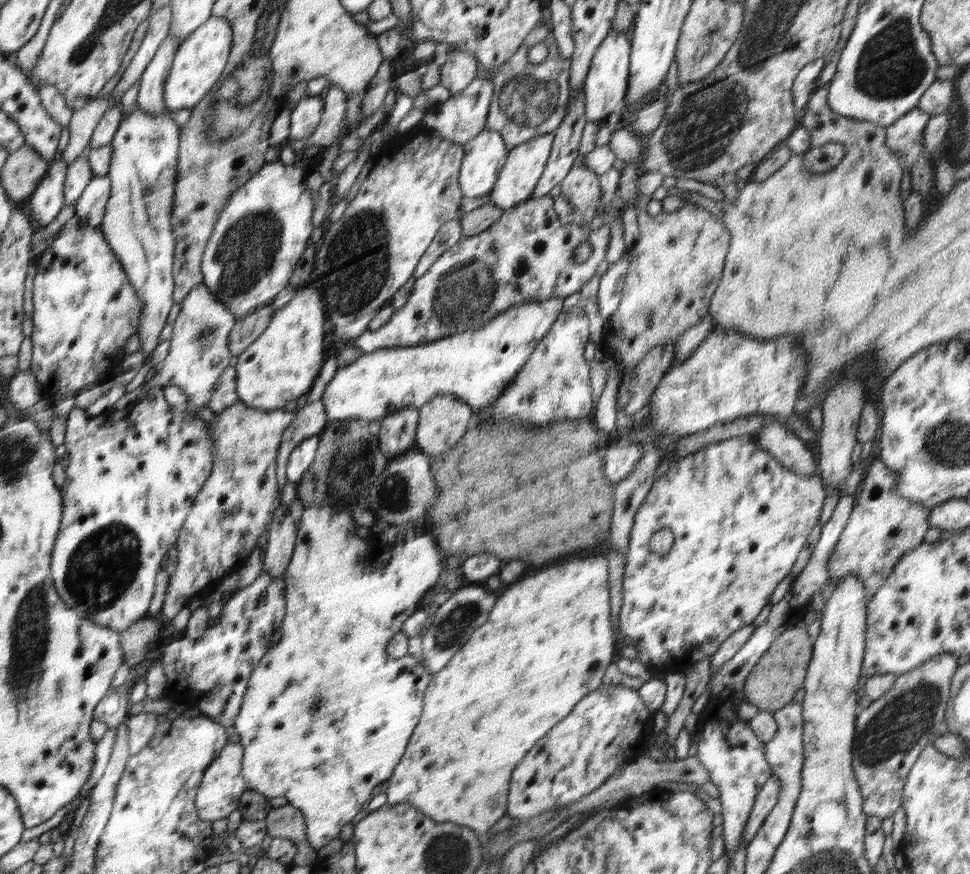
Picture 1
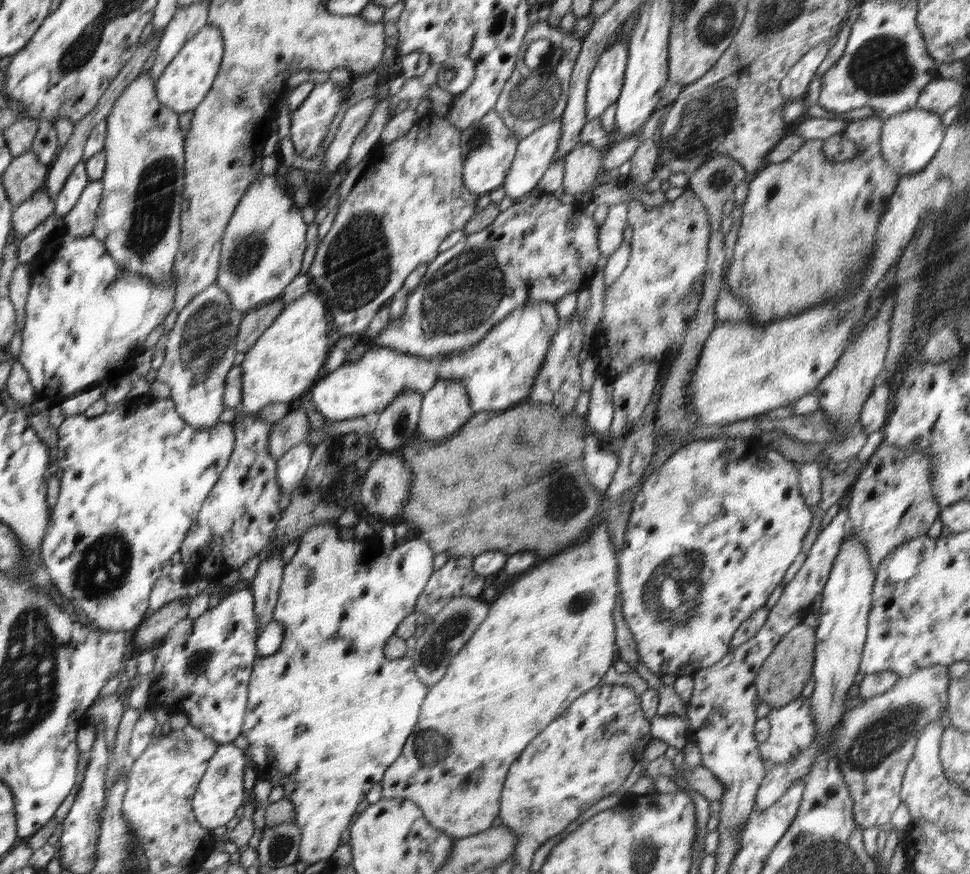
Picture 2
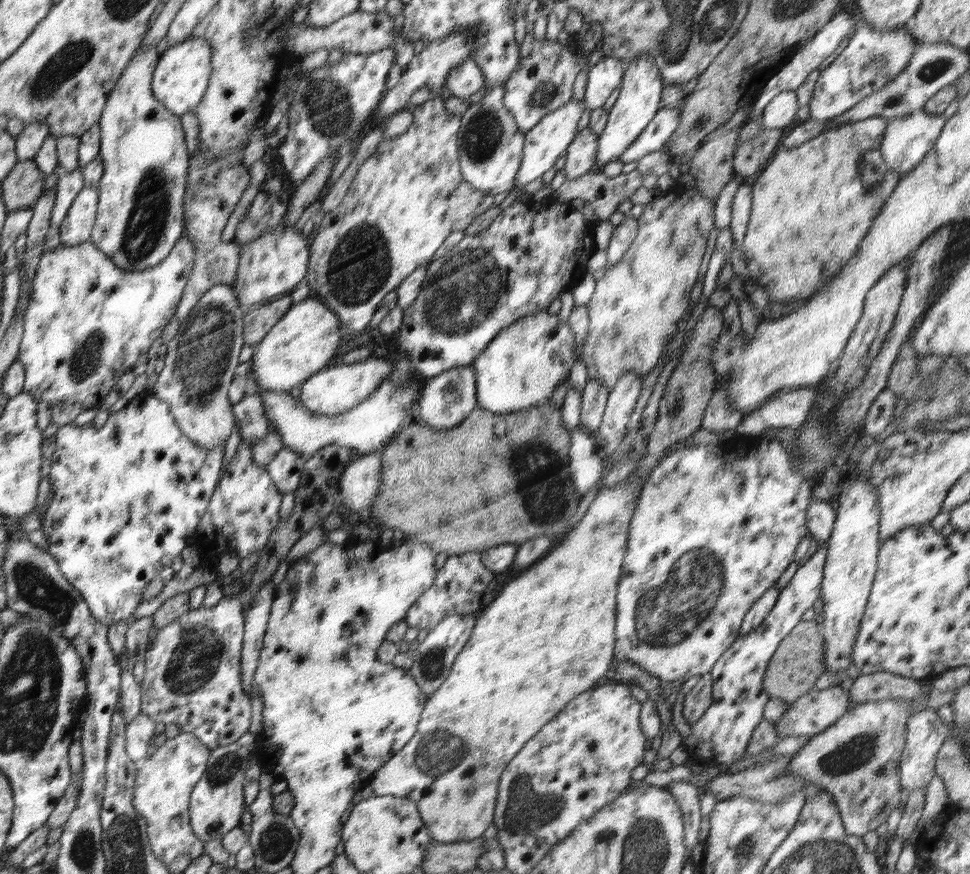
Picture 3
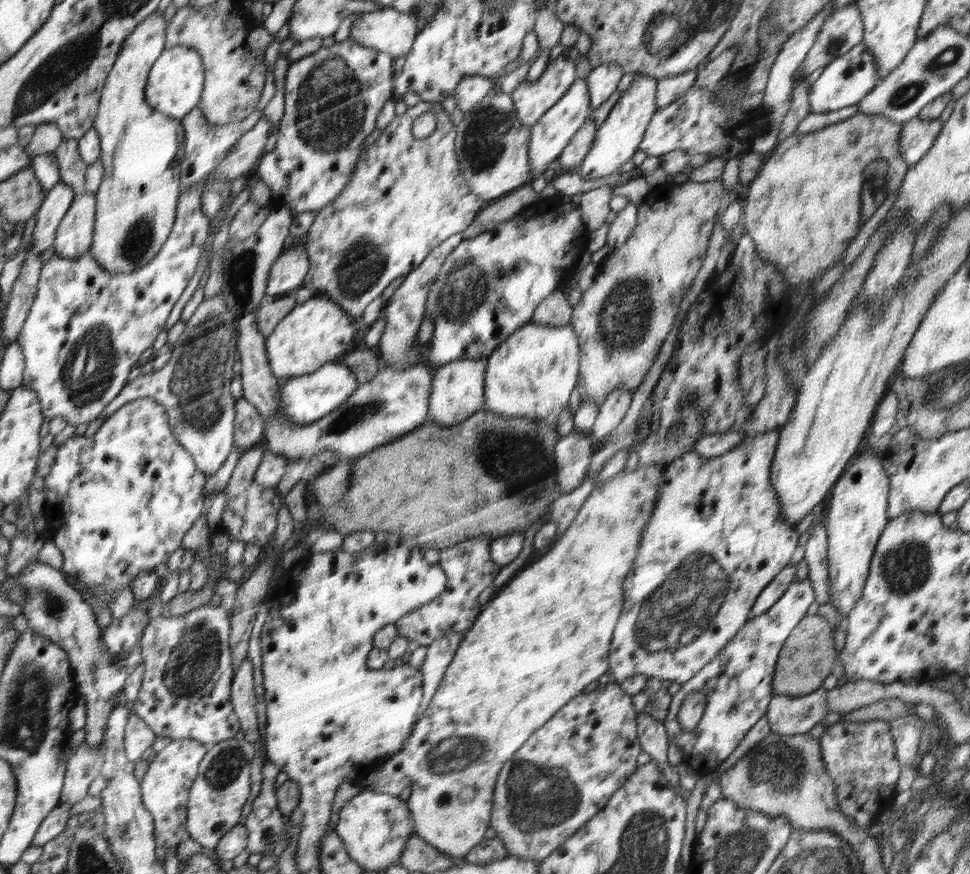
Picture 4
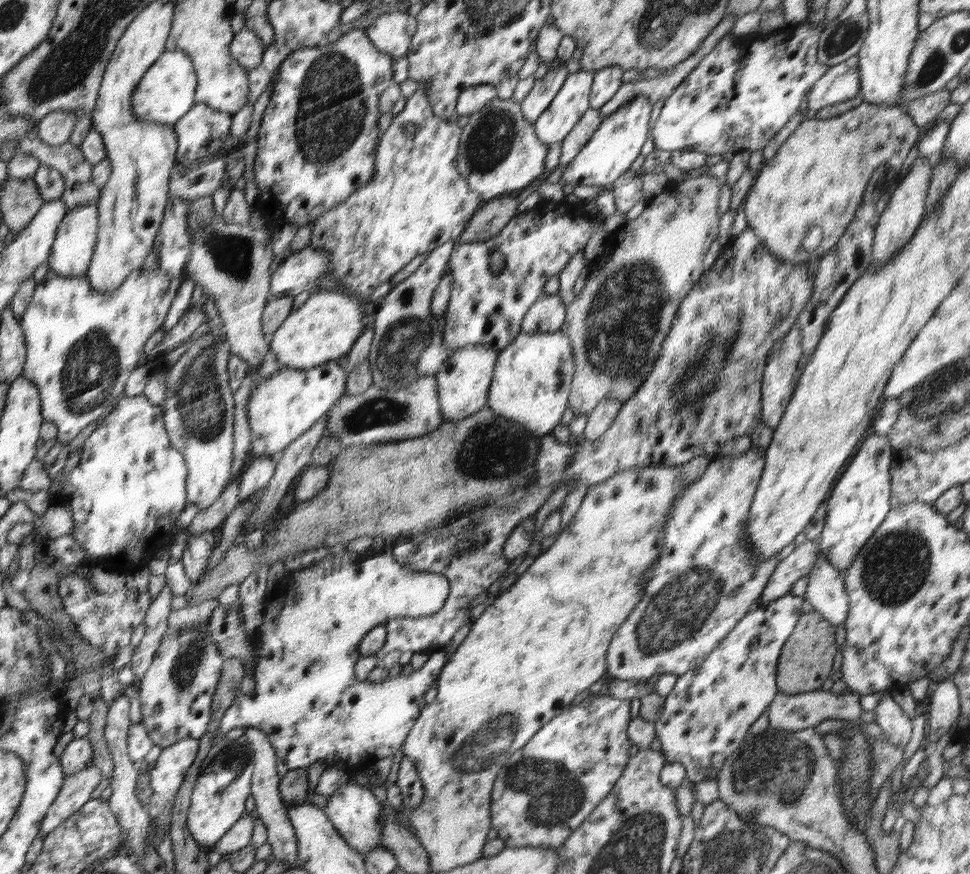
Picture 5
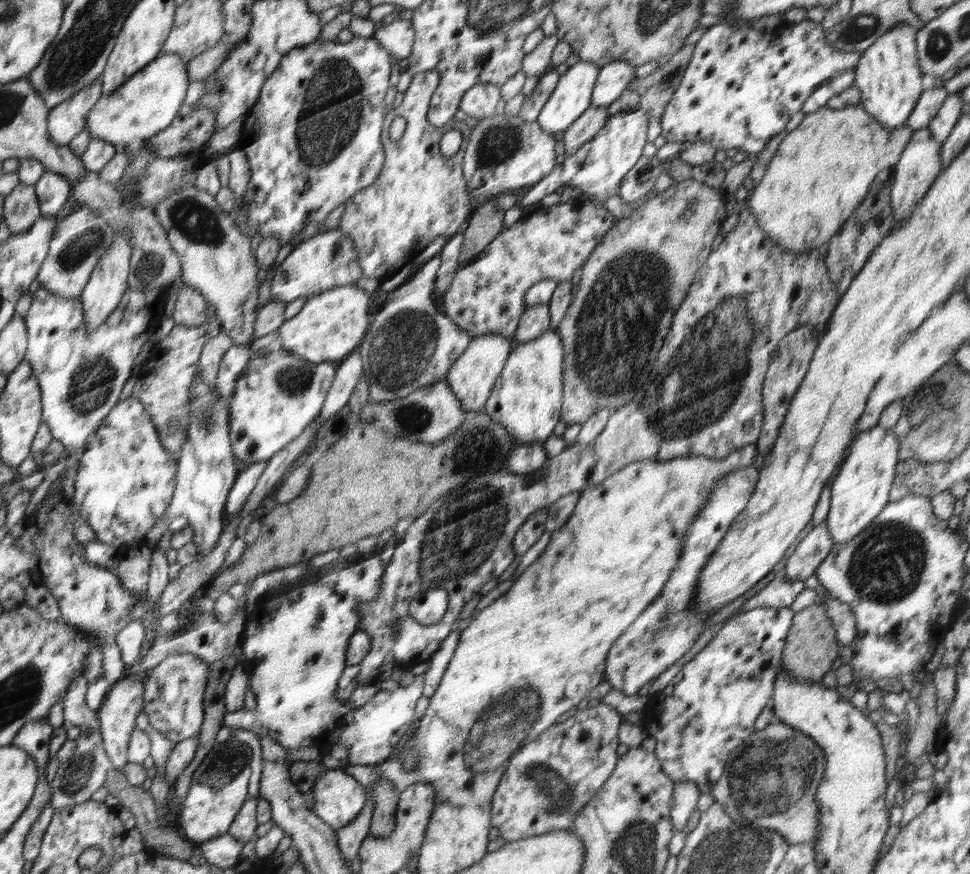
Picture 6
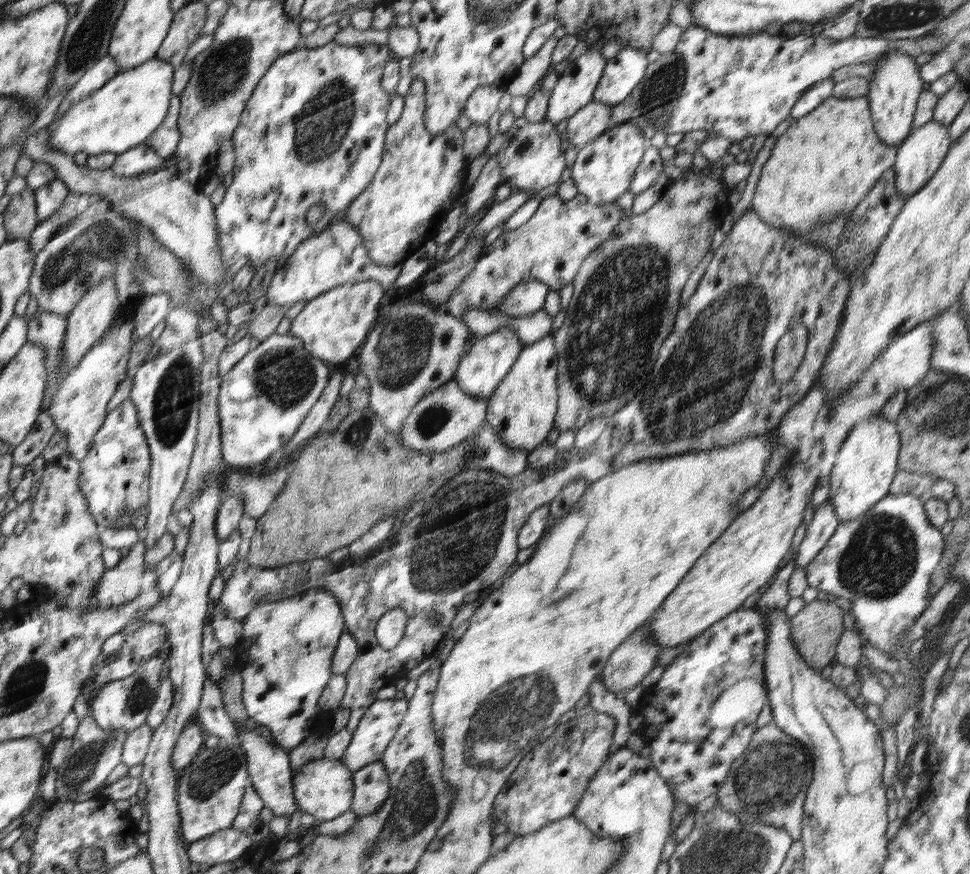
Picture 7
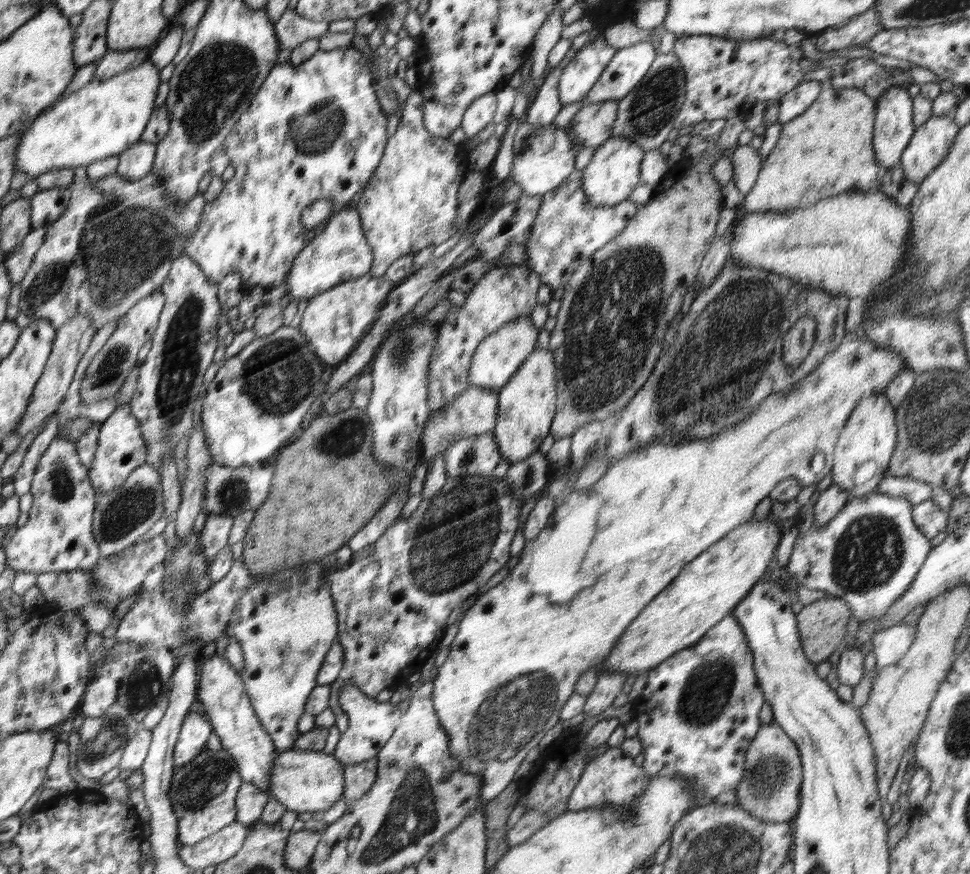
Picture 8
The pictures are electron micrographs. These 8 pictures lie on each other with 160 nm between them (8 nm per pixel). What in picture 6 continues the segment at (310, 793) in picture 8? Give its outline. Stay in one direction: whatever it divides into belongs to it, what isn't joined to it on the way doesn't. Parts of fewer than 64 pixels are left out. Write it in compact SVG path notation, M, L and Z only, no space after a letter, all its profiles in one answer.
M343 768L327 769L314 781L311 792L318 818L336 830L352 822L366 804L366 788Z

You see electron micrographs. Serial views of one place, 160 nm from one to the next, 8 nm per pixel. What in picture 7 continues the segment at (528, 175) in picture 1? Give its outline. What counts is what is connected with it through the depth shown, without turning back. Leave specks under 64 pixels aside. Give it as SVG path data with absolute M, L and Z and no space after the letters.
M590 50L570 61L550 94L545 121L558 125L593 102L606 61L602 53L596 50Z

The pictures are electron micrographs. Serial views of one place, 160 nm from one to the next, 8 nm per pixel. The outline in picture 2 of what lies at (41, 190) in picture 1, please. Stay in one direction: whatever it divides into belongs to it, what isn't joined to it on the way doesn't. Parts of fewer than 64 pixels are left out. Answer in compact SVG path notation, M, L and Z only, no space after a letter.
M47 190L38 191L38 194L18 205L13 212L14 237L18 243L52 215L54 209L54 200L48 196Z

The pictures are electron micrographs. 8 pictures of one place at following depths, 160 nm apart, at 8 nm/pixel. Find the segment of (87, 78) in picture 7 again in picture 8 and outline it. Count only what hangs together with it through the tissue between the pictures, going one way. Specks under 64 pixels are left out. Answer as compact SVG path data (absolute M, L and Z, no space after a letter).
M144 49L109 51L99 60L92 81L105 81L121 72L136 68L148 60L149 53Z

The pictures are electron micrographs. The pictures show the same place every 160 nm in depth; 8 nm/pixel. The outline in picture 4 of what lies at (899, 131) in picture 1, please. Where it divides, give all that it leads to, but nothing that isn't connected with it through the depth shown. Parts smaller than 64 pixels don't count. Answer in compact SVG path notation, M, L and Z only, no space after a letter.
M919 117L902 124L898 154L906 162L906 165L914 166L925 157L940 135L943 124L939 119L928 121Z

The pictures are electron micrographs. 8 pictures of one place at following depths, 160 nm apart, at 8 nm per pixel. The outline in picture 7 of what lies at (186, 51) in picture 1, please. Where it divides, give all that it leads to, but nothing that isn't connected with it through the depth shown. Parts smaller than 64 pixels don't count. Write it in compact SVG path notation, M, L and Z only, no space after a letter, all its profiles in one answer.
M157 57L140 66L119 72L100 90L74 104L60 122L47 127L49 146L74 157L76 153L94 156L103 153L126 153L145 144L150 134L164 122L173 94L174 65Z

